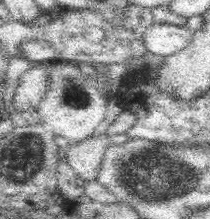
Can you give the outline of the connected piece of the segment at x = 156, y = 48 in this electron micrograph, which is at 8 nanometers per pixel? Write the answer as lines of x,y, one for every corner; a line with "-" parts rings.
153,22
142,38
146,51
166,58
191,45
194,33
188,26

